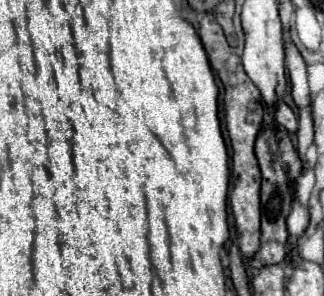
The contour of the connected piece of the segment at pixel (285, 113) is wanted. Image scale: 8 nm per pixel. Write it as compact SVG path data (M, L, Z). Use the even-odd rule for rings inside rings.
M284 100L278 102L276 112L274 112L274 118L276 118L276 122L278 122L280 126L284 126L288 132L296 132L296 130L298 130L298 118L296 118L296 114L292 112L292 108L290 108Z

